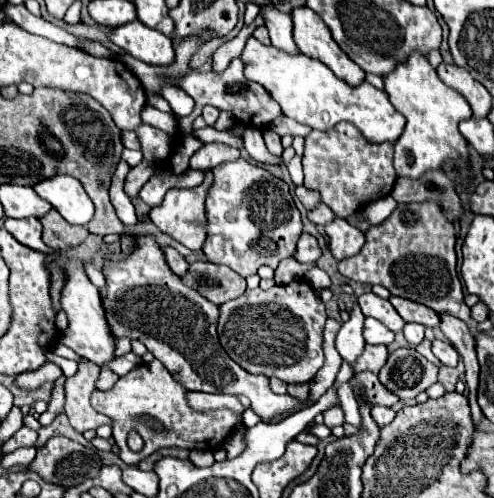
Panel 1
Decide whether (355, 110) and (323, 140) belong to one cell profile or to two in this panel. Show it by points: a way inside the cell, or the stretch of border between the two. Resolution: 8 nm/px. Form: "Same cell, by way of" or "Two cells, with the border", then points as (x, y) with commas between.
Two cells, with the border (313, 130), (327, 131), (338, 123), (345, 121), (352, 123), (364, 136), (364, 139), (370, 143), (390, 142), (394, 144)

